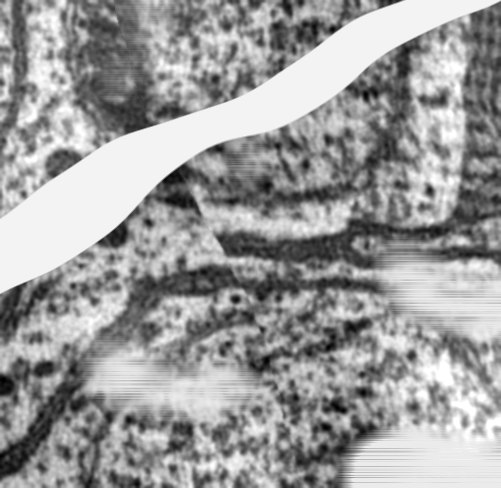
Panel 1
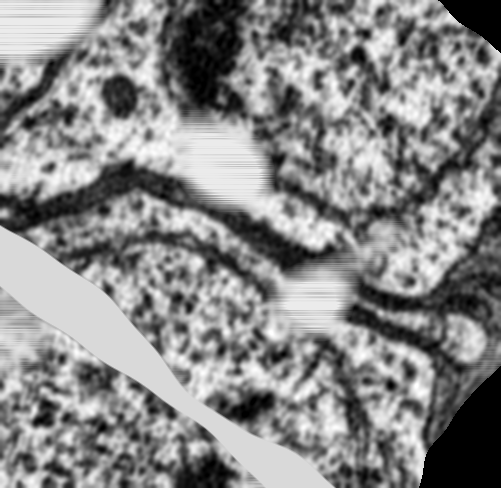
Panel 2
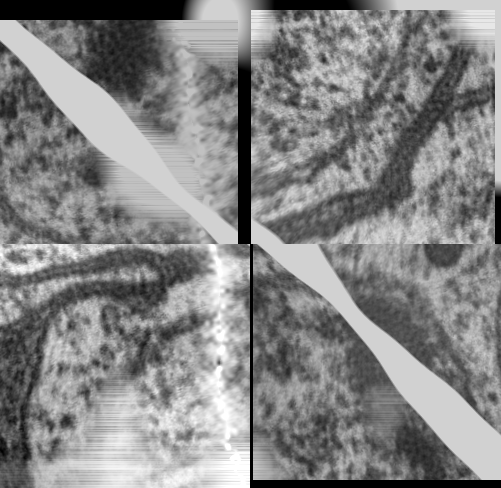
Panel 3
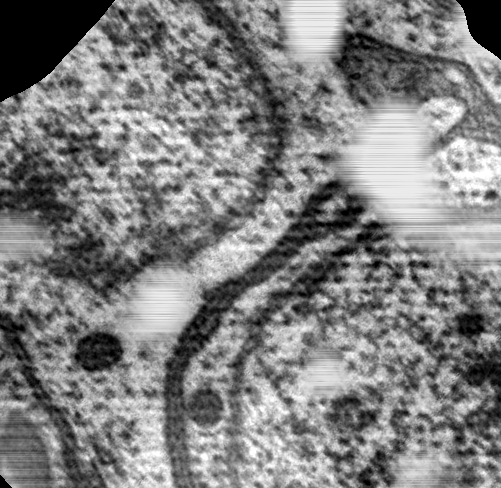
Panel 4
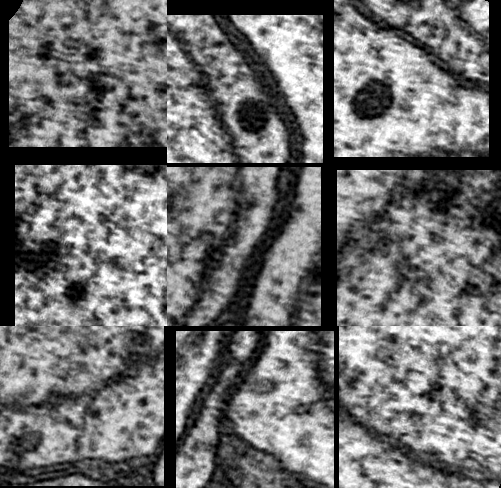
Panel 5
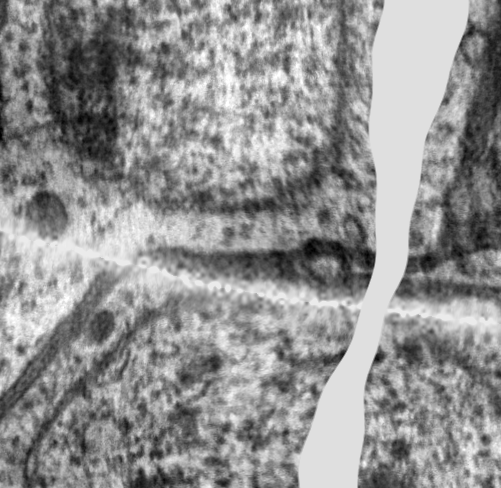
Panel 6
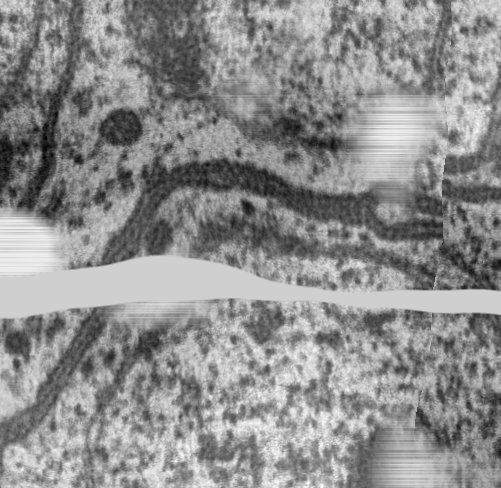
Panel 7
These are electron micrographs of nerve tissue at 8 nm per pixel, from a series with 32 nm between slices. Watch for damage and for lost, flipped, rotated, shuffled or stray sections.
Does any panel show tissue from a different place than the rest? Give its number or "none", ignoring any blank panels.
none

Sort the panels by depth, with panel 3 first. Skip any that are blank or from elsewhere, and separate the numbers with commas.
3, 2, 1, 7, 6, 5, 4

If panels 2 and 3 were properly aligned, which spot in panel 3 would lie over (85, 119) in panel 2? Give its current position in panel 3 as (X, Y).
(450, 221)

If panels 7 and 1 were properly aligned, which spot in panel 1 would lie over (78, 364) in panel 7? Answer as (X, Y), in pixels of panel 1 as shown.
(67, 402)

